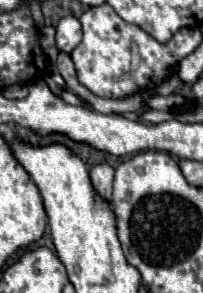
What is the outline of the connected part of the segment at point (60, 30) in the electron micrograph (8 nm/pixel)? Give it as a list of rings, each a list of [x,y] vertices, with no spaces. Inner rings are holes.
[[[64,17],[56,25],[56,47],[58,51],[72,53],[82,39],[82,27],[76,17]]]

